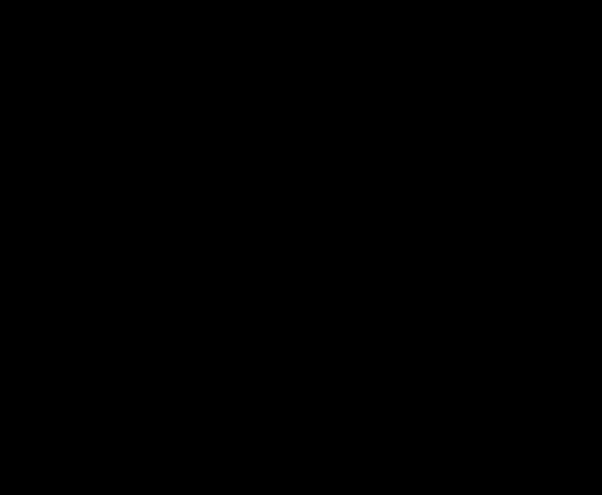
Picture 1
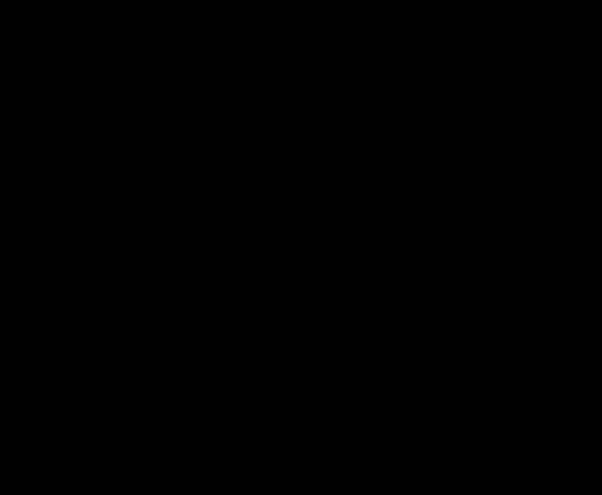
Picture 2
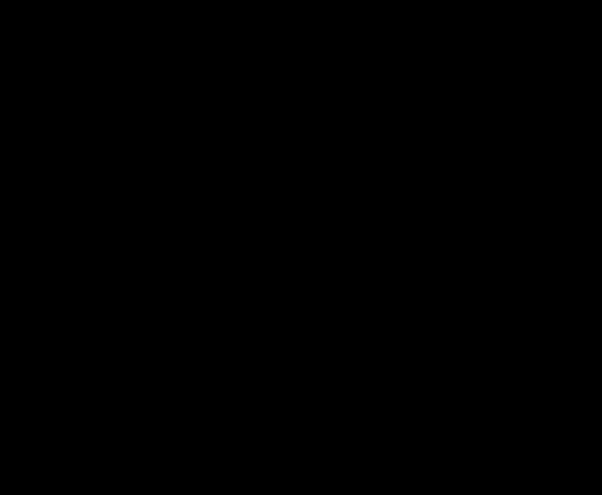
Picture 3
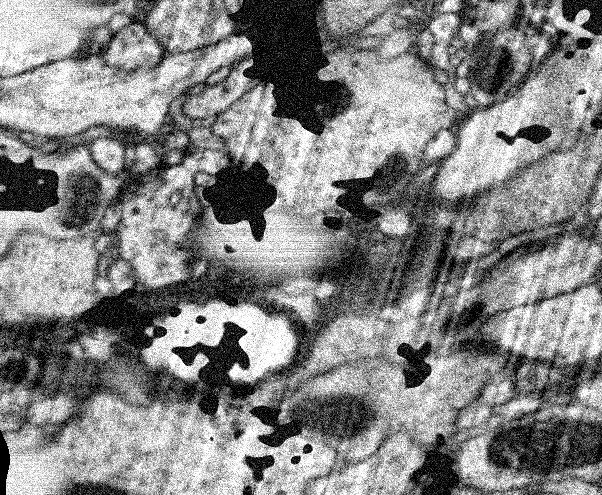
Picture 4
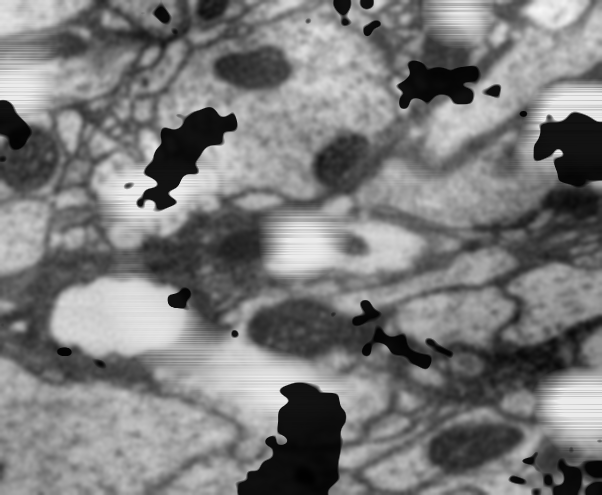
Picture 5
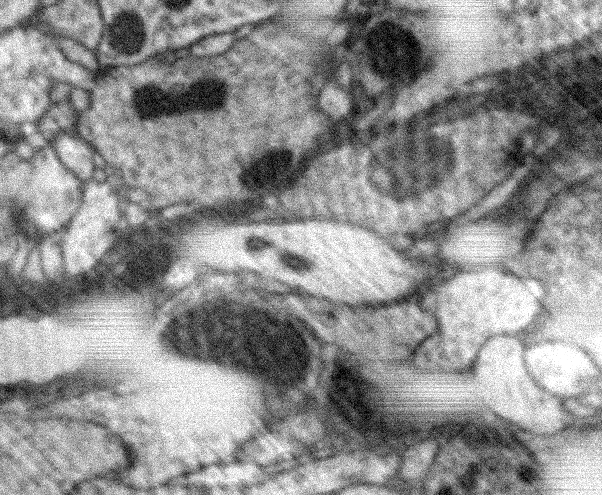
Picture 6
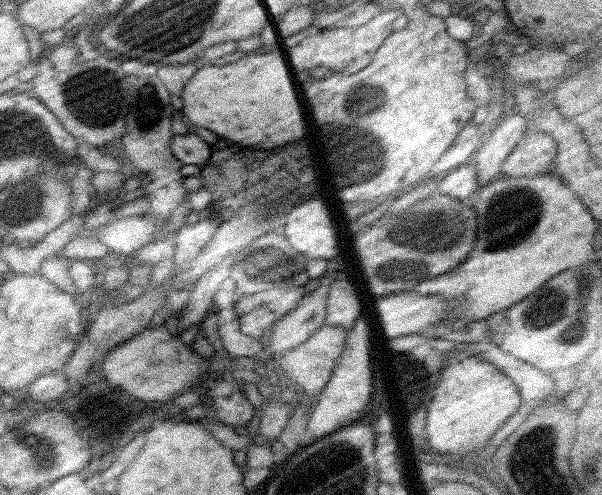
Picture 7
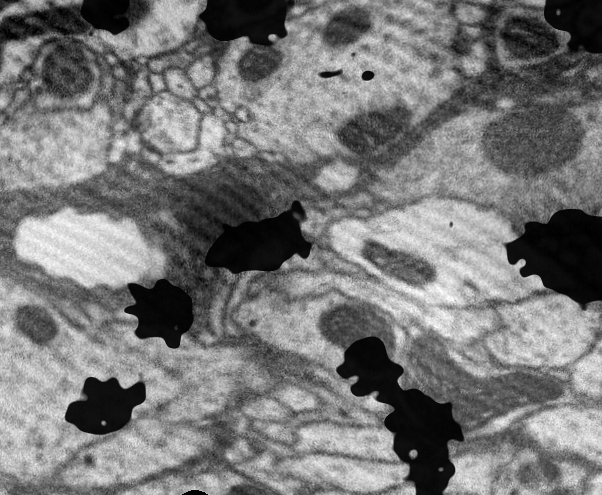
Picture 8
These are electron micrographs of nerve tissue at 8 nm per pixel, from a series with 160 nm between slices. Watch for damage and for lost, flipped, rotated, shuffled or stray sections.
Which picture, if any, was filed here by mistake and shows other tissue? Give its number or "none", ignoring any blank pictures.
7

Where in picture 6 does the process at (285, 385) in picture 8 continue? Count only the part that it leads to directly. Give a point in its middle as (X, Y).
(271, 448)

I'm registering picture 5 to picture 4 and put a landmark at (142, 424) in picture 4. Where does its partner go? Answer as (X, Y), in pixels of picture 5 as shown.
(58, 391)

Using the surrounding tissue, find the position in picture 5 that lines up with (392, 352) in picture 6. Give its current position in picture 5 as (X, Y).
(446, 331)

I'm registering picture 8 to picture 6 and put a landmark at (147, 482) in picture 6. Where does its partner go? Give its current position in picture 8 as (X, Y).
(222, 416)

